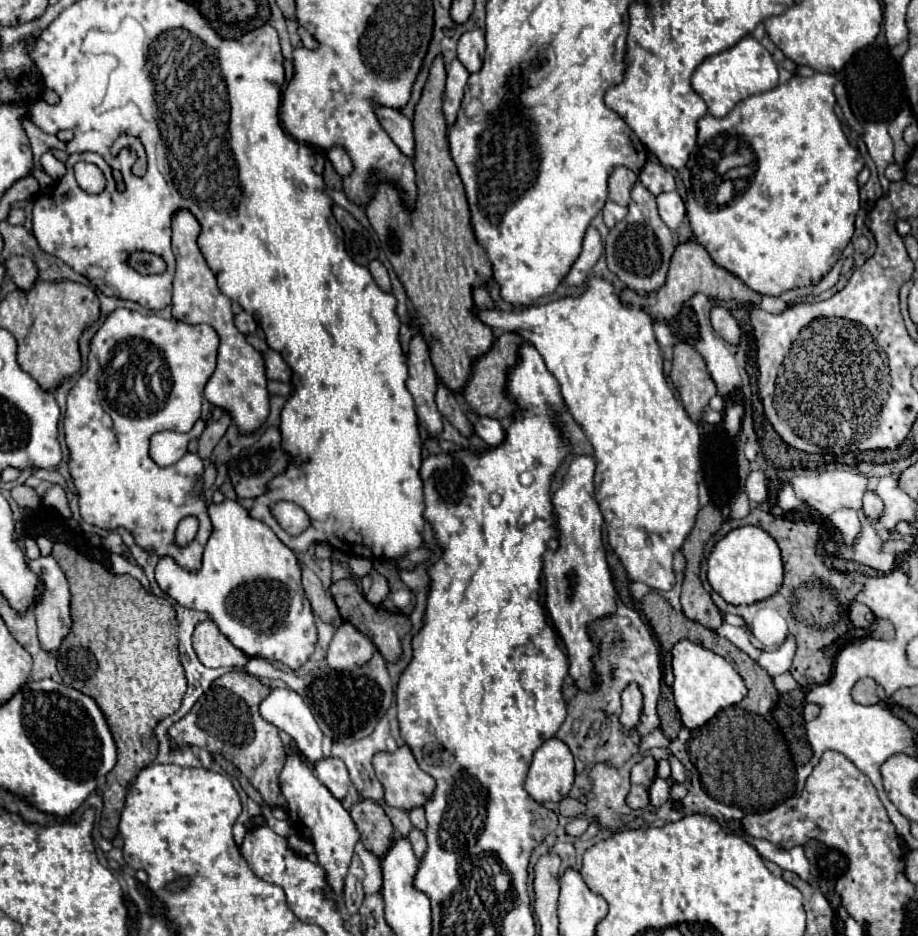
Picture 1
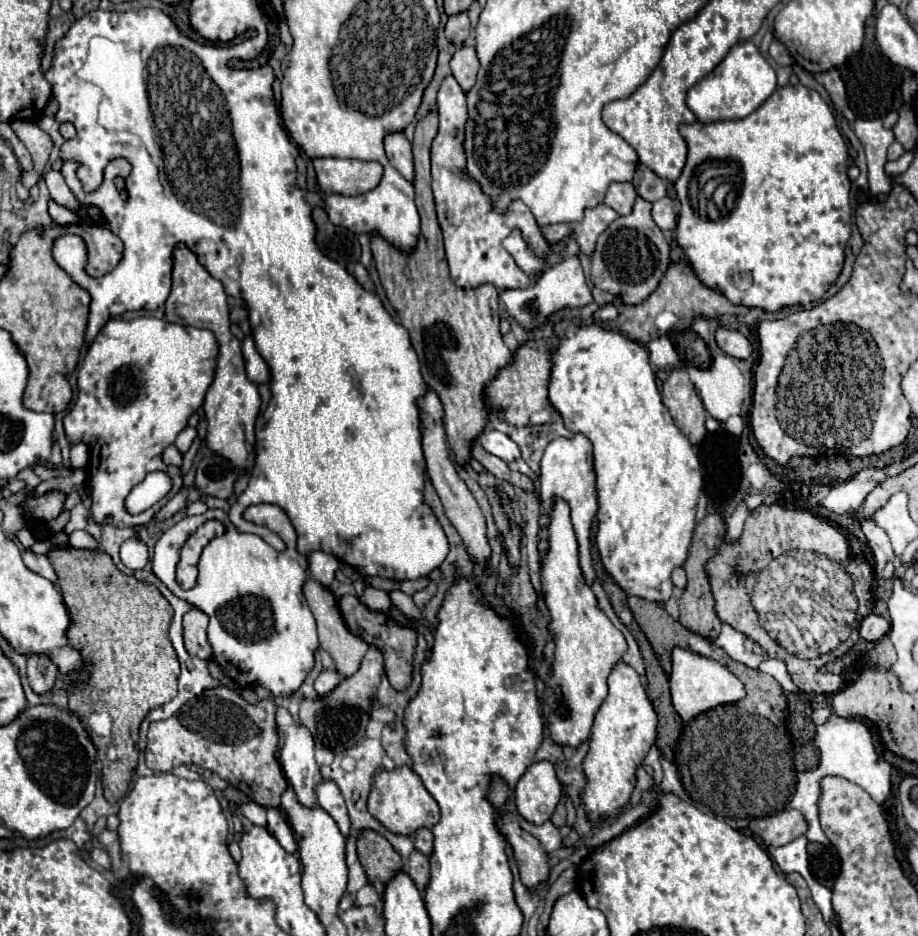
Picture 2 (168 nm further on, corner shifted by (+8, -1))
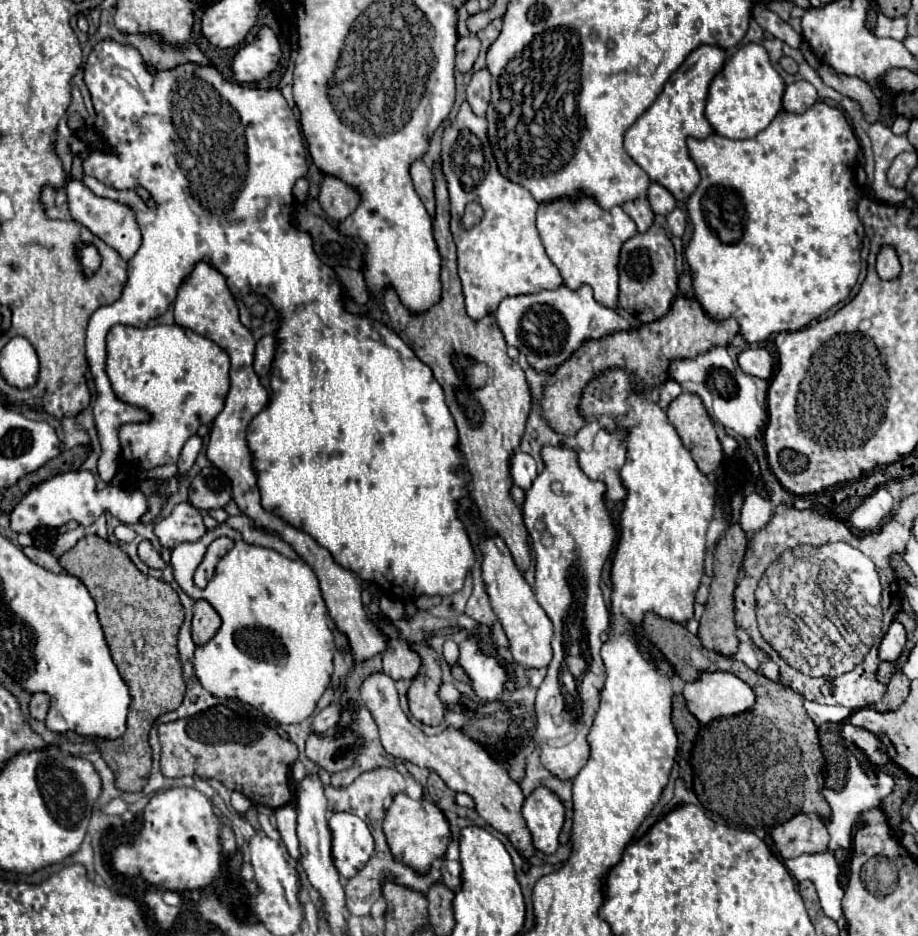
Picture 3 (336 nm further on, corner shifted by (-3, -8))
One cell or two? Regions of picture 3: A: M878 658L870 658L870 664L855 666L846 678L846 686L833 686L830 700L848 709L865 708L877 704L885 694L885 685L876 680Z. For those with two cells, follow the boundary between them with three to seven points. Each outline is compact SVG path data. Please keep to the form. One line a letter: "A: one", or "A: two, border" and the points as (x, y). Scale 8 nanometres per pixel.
A: one

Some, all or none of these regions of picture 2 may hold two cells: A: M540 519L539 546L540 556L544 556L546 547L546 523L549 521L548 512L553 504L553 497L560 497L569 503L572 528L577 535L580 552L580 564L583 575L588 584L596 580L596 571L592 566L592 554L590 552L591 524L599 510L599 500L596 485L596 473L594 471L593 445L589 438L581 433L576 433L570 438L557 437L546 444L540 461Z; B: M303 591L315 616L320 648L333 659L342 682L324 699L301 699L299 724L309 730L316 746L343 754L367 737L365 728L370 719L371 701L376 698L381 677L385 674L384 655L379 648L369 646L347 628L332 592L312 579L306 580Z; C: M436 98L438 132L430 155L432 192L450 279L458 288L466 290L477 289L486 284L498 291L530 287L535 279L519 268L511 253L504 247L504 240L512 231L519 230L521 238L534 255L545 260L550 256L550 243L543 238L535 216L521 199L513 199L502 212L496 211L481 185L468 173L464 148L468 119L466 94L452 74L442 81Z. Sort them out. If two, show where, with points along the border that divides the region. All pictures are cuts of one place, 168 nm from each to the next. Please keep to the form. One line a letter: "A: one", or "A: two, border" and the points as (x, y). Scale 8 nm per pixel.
A: one
B: two, border (369, 646), (362, 658), (360, 667), (347, 678), (342, 678)
C: one

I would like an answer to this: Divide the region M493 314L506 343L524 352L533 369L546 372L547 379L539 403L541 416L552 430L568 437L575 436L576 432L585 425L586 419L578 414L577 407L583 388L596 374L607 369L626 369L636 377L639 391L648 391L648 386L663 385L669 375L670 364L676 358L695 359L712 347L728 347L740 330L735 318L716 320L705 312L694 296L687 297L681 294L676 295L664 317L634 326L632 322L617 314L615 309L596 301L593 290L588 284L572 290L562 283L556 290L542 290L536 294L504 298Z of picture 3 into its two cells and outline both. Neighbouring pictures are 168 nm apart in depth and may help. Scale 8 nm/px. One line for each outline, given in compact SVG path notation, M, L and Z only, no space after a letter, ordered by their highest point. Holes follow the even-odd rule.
M562 283L556 290L542 290L536 294L504 298L493 314L506 343L524 352L533 369L546 374L568 360L584 341L634 328L634 324L622 318L615 309L596 301L588 284L572 290Z
M677 294L664 317L636 325L630 330L612 332L603 338L586 340L568 360L547 374L539 403L541 416L556 433L575 436L586 422L577 412L583 388L596 374L607 369L626 369L636 377L639 391L648 391L648 386L663 385L673 360L695 359L712 347L728 347L739 330L735 318L716 320L705 312L694 296Z

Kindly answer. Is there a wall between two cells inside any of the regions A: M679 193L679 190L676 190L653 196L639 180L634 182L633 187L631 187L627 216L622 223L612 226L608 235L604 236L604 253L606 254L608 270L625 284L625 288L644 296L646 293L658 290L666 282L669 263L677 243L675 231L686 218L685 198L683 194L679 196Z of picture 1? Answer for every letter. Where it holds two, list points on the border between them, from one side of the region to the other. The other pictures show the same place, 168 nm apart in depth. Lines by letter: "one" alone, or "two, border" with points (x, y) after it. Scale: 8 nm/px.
A: two, border (656, 196), (655, 202), (661, 220), (671, 229), (675, 230)

